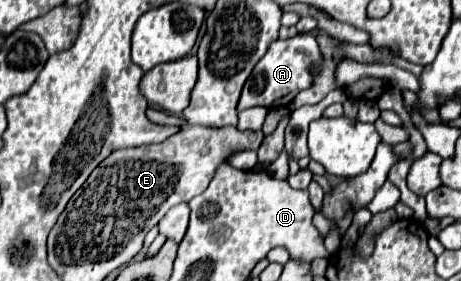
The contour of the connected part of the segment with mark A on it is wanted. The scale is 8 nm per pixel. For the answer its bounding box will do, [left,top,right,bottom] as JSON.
[238,33,322,111]

